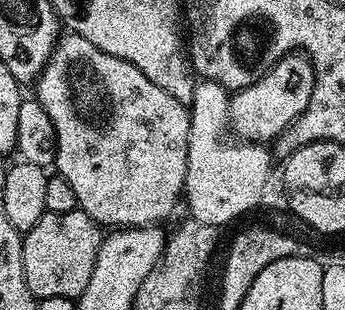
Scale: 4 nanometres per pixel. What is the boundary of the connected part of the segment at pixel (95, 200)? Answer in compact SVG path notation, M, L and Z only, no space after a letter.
M74 34L60 35L34 88L34 95L55 127L54 171L77 194L78 211L89 214L100 226L108 224L111 230L162 225L184 195L191 133L188 105L149 82L133 62L113 58L113 54L97 50L93 42Z

